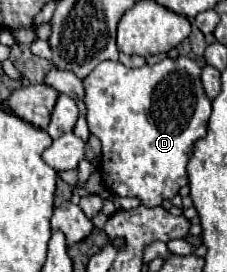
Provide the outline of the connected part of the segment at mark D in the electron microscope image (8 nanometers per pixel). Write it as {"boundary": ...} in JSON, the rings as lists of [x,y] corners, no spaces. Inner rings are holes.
{"boundary":[[[177,57],[177,59],[163,59],[155,65],[143,65],[139,69],[129,69],[125,67],[123,63],[119,61],[101,61],[101,65],[97,65],[91,75],[87,75],[83,79],[83,87],[85,87],[85,105],[87,105],[87,123],[89,123],[89,131],[99,137],[101,141],[101,179],[105,183],[105,187],[109,191],[113,191],[117,197],[139,197],[143,205],[147,207],[155,207],[155,205],[161,205],[163,199],[173,199],[179,189],[183,185],[187,185],[187,159],[189,159],[189,153],[191,153],[191,147],[197,139],[201,139],[205,133],[207,133],[207,121],[209,121],[209,115],[211,115],[211,101],[209,97],[205,95],[203,91],[203,85],[201,85],[201,67],[197,61],[189,59],[189,57]]]}

